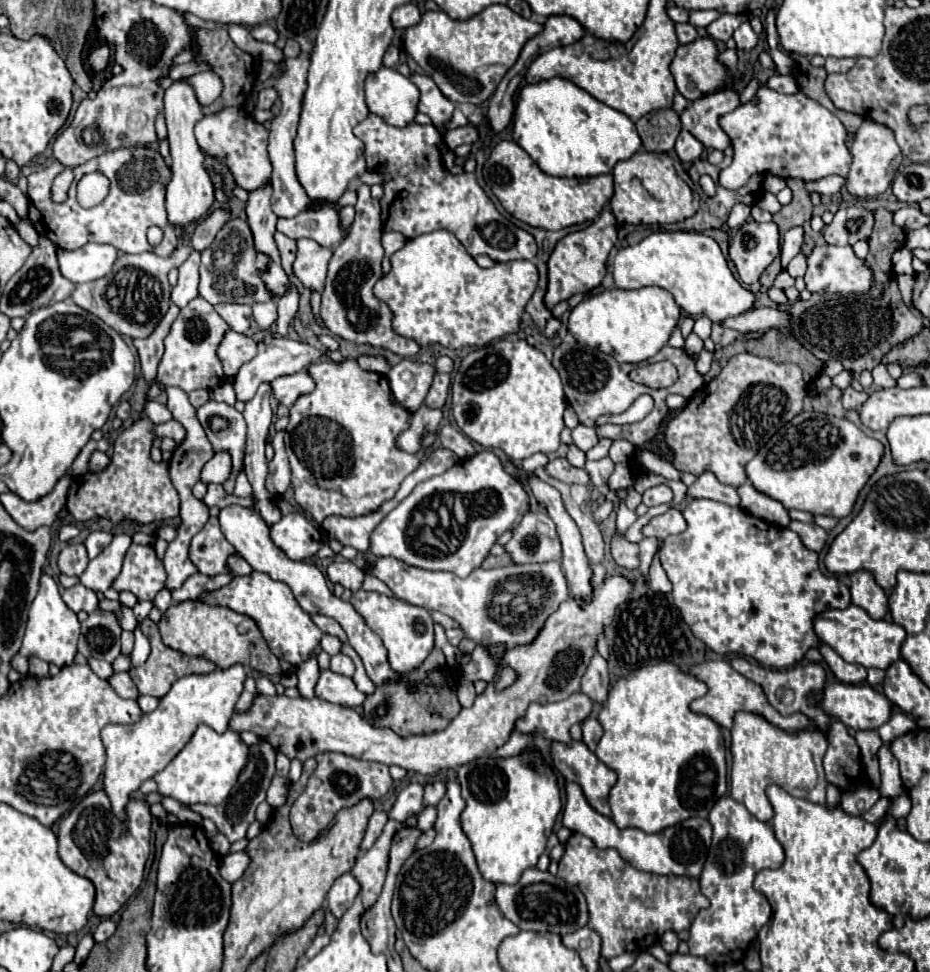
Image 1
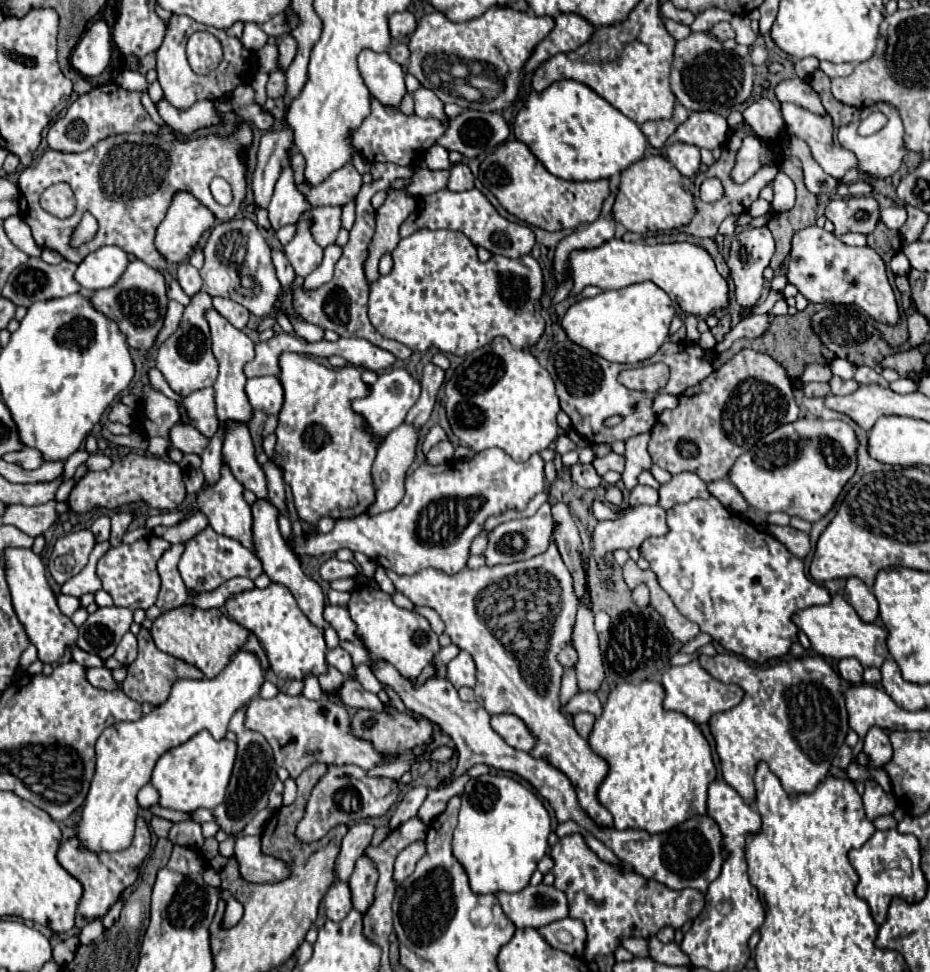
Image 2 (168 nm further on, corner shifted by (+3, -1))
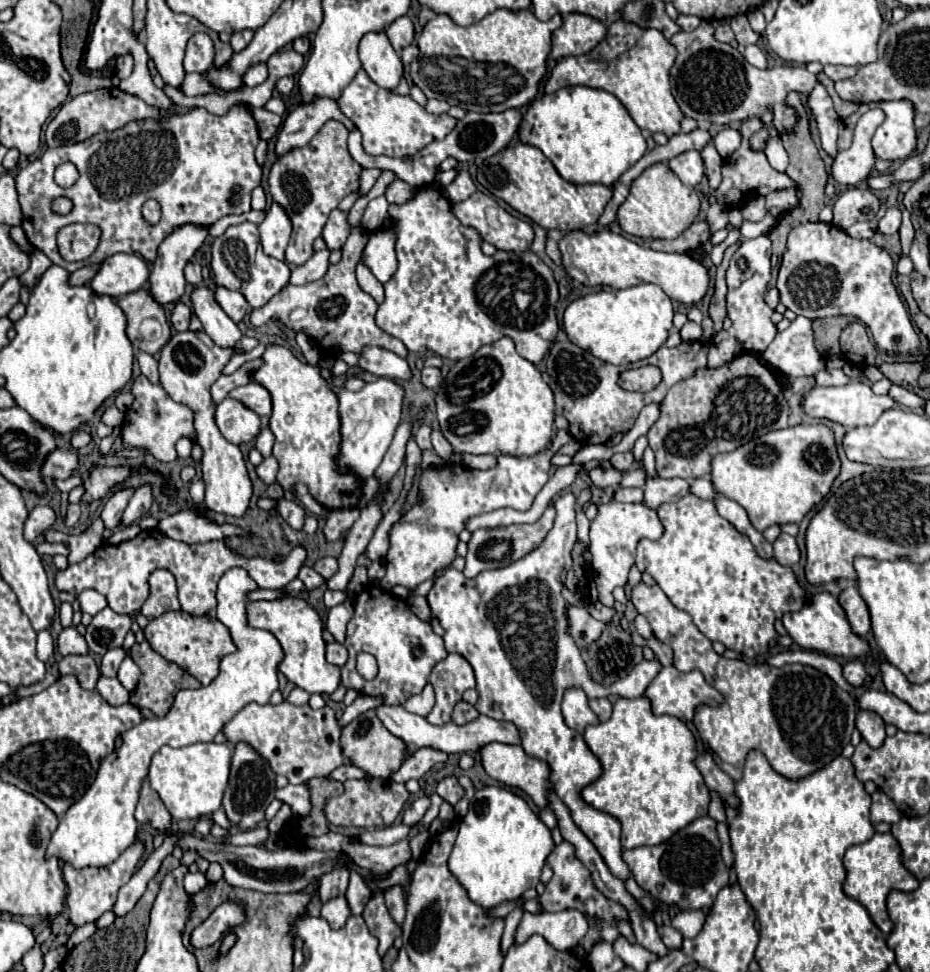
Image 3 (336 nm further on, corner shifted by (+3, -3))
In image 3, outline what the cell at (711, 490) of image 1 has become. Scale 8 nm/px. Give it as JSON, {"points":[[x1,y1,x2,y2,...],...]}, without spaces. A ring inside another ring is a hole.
{"points":[[647,478,645,486,643,486,645,498,643,504,647,504,649,508,657,508,663,502,675,502,681,496,689,494,689,482,683,478]]}

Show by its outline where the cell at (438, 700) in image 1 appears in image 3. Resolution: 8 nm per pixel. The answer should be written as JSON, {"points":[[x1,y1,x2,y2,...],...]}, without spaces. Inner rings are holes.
{"points":[[375,710,363,712,359,718,355,718,341,730,341,748,349,764,361,768,367,778,389,778,393,772,399,770,407,752,407,744,395,738,391,732,387,732,387,728,377,718]]}

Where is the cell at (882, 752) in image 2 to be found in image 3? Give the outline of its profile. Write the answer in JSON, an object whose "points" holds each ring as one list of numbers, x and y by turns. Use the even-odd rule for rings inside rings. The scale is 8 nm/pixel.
{"points":[[859,710,857,728,859,728,863,740,869,746,877,748,877,746,883,744,883,740,885,740,885,722,879,714,875,714,871,710]]}

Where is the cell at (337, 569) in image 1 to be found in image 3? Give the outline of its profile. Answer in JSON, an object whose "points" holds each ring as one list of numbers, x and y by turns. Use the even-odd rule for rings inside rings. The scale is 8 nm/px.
{"points":[[327,556,327,558,321,558,321,560,315,562,313,570,319,572,325,580,329,580,329,578,337,572,337,560,335,560,335,558,329,558,329,556]]}

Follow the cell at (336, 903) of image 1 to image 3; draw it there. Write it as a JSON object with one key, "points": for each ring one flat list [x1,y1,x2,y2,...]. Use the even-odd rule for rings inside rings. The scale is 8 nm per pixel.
{"points":[[333,898,325,902,321,908,321,918,325,918,333,930,343,928,349,916,351,916,351,910,345,898]]}

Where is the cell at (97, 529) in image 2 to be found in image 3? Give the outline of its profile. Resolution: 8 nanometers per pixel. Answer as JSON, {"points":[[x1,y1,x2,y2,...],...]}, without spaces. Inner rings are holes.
{"points":[[123,486,123,488,117,488,117,490,111,494,111,498,107,500,107,504,105,504,103,512,101,512,101,518,103,518,103,522,105,522,105,528,113,530,113,528,119,524,119,520,121,520,121,516,123,516,123,510,125,510,129,498,133,496,133,492,135,492,133,488]]}

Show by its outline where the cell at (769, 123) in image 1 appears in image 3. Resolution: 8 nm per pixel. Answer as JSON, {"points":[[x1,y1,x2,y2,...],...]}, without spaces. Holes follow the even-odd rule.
{"points":[[880,108,870,109,864,113,855,127,853,144,849,150,839,150,833,162,833,178,839,184,855,186,871,176,875,170,875,152,871,148,871,136,883,122]]}

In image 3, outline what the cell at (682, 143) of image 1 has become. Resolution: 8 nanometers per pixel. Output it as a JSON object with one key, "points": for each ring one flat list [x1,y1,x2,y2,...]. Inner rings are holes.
{"points":[[691,150,691,152,683,152,679,156,675,156,673,160,669,160,669,168,679,176,679,180,687,186,697,186,703,176,705,176,705,166,703,166,703,158,699,152]]}

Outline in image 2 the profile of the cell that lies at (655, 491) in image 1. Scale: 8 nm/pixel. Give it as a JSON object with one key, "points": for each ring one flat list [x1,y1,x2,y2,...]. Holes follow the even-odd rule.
{"points":[[635,486,629,492,629,504,631,506,641,506,641,504,657,504,659,502,659,492,649,486]]}

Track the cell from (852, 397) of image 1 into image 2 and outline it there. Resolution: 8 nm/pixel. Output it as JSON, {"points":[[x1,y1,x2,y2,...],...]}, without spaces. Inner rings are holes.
{"points":[[835,376,835,378,829,382,829,386,831,386,831,394,835,394,835,396,853,394,853,392,859,388,859,384,857,384,855,380,841,380,839,376]]}

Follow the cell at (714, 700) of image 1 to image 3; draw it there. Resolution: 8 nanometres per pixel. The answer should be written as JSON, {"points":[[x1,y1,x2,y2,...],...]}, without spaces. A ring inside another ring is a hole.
{"points":[[663,666,661,668,661,672,647,686,645,698,649,698,653,714,657,714,657,716,659,714,669,714,669,716,675,716,675,718,679,718,683,722,693,718,695,706,699,706,699,704,719,704,723,700,723,696,705,682,705,678,703,678,703,674,699,670,683,674,675,666]]}

